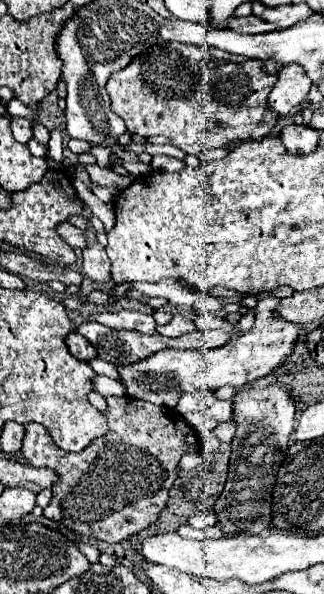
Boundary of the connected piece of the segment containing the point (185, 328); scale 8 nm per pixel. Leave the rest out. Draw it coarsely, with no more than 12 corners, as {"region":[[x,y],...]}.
{"region":[[174,314],[172,322],[158,326],[158,332],[168,338],[178,338],[196,328],[184,316]]}

